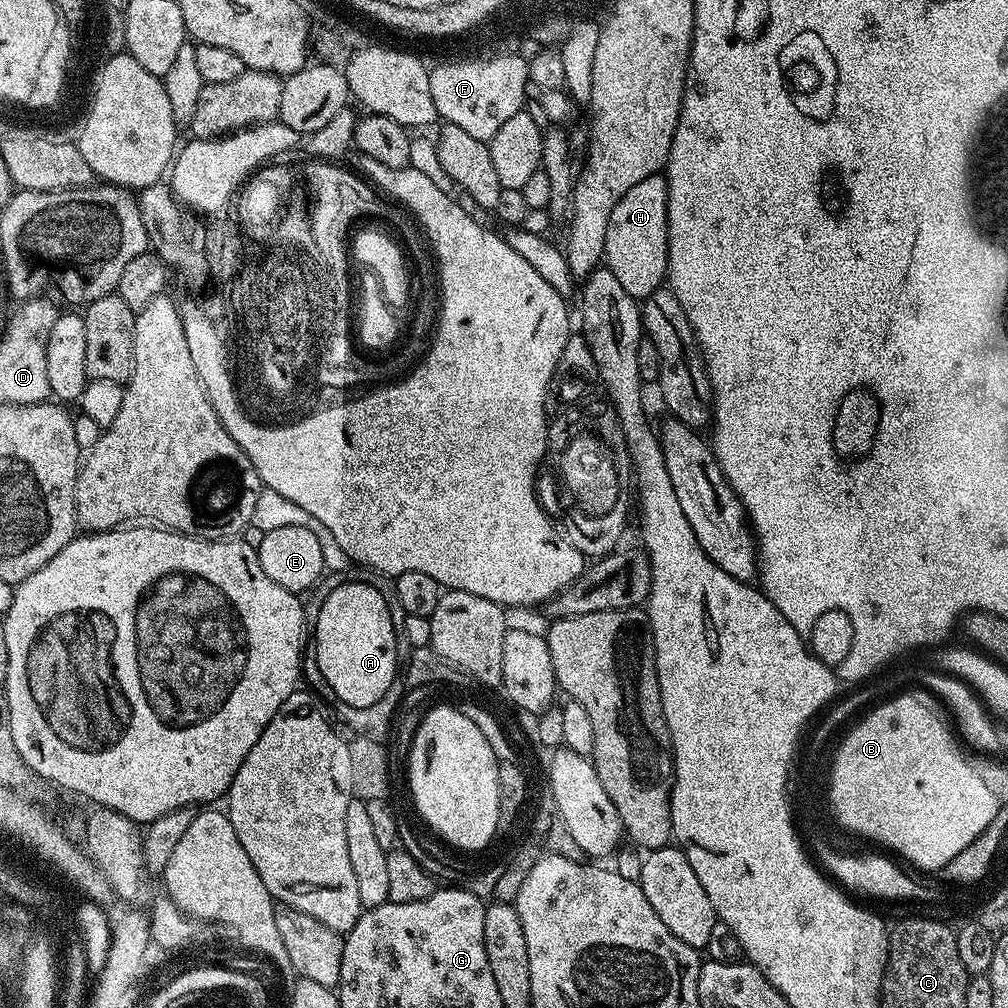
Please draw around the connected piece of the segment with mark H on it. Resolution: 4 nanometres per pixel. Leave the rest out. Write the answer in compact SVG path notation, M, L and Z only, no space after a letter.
M663 175L642 178L638 186L626 190L614 206L614 214L610 214L610 222L606 226L606 246L603 263L622 282L622 290L642 302L652 292L657 292L665 283L668 275L668 182Z

